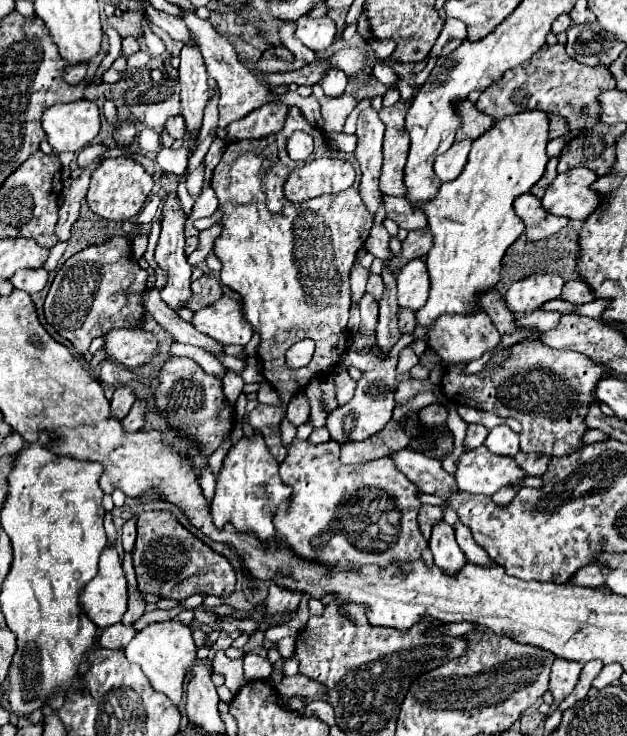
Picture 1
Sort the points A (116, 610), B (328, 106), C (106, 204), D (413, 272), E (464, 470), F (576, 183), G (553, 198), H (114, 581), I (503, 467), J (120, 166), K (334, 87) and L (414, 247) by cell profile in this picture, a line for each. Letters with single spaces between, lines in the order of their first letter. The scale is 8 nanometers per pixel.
A H
B
C J
D
E I
F G
K
L

